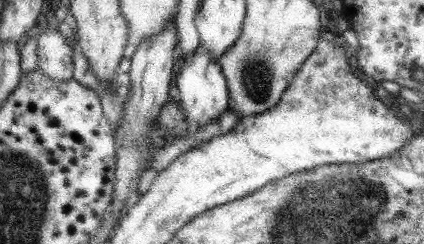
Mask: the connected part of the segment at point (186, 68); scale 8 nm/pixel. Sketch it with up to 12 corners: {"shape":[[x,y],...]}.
{"shape":[[194,52],[173,80],[194,128],[230,107],[216,60]]}

